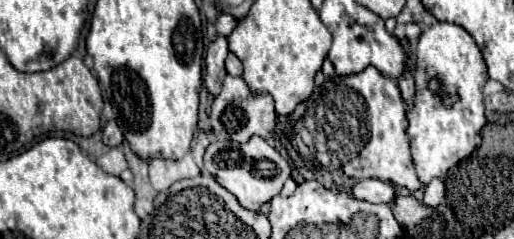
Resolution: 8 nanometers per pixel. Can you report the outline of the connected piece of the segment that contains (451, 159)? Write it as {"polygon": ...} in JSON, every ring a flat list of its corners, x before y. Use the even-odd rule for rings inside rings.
{"polygon":[[437,21,421,33,417,45,417,71,414,73,415,103,413,109,407,111,407,135,413,147,417,177,423,185,427,185,433,177,443,177,453,165,469,157,481,143,479,131,485,125,483,85,487,79,489,75,483,53,463,27],[431,75,443,79,447,93,459,95,457,105,447,109,441,105,439,97,427,91,427,77]]}

